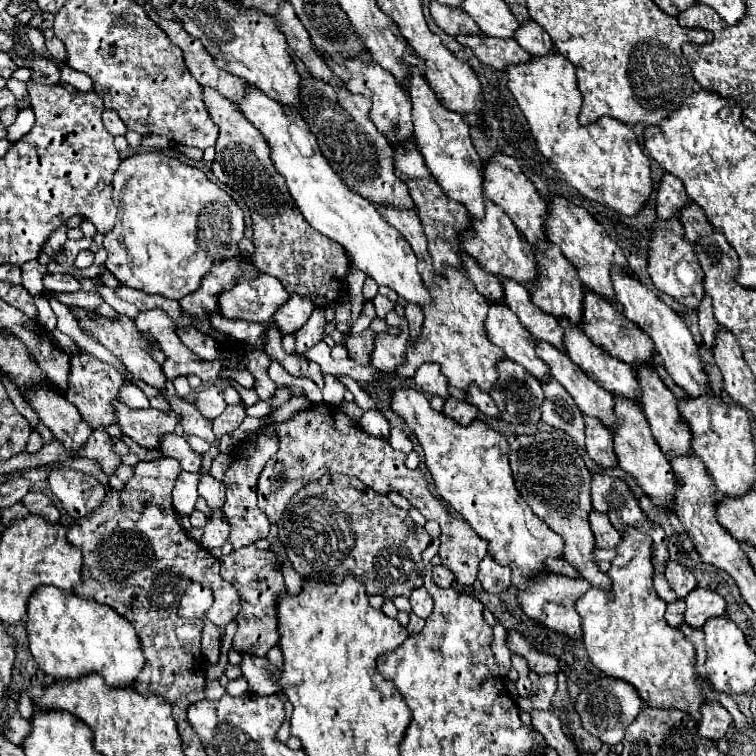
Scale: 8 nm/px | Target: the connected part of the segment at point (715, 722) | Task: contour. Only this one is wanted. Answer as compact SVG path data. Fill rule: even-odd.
M706 700L700 708L702 712L702 720L698 724L698 732L700 736L704 738L710 738L710 740L718 740L726 734L728 726L732 724L732 716L728 714L728 710L724 710L718 702L710 702Z

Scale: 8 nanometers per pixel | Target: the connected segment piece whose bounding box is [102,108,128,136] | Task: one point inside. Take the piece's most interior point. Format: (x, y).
(111, 120)

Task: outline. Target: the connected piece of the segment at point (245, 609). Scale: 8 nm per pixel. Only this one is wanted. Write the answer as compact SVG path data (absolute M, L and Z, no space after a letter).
M246 546L240 550L232 550L228 556L220 558L220 576L230 582L240 594L240 612L238 612L238 628L232 642L236 652L254 652L264 656L272 642L278 644L278 620L276 620L276 598L286 592L282 572L278 568L278 558L272 550L258 550L256 546Z

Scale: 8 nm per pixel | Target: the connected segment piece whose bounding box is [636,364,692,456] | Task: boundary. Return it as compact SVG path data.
M636 366L636 380L638 380L638 386L640 386L640 396L638 396L638 404L640 408L644 410L648 422L650 422L650 428L652 428L652 434L658 442L658 446L662 448L662 452L666 456L670 454L688 454L692 452L690 448L690 440L692 440L692 434L690 434L690 428L686 424L686 420L680 416L676 404L678 400L674 398L674 394L668 390L668 386L660 380L660 376L656 374L656 370L652 366Z

